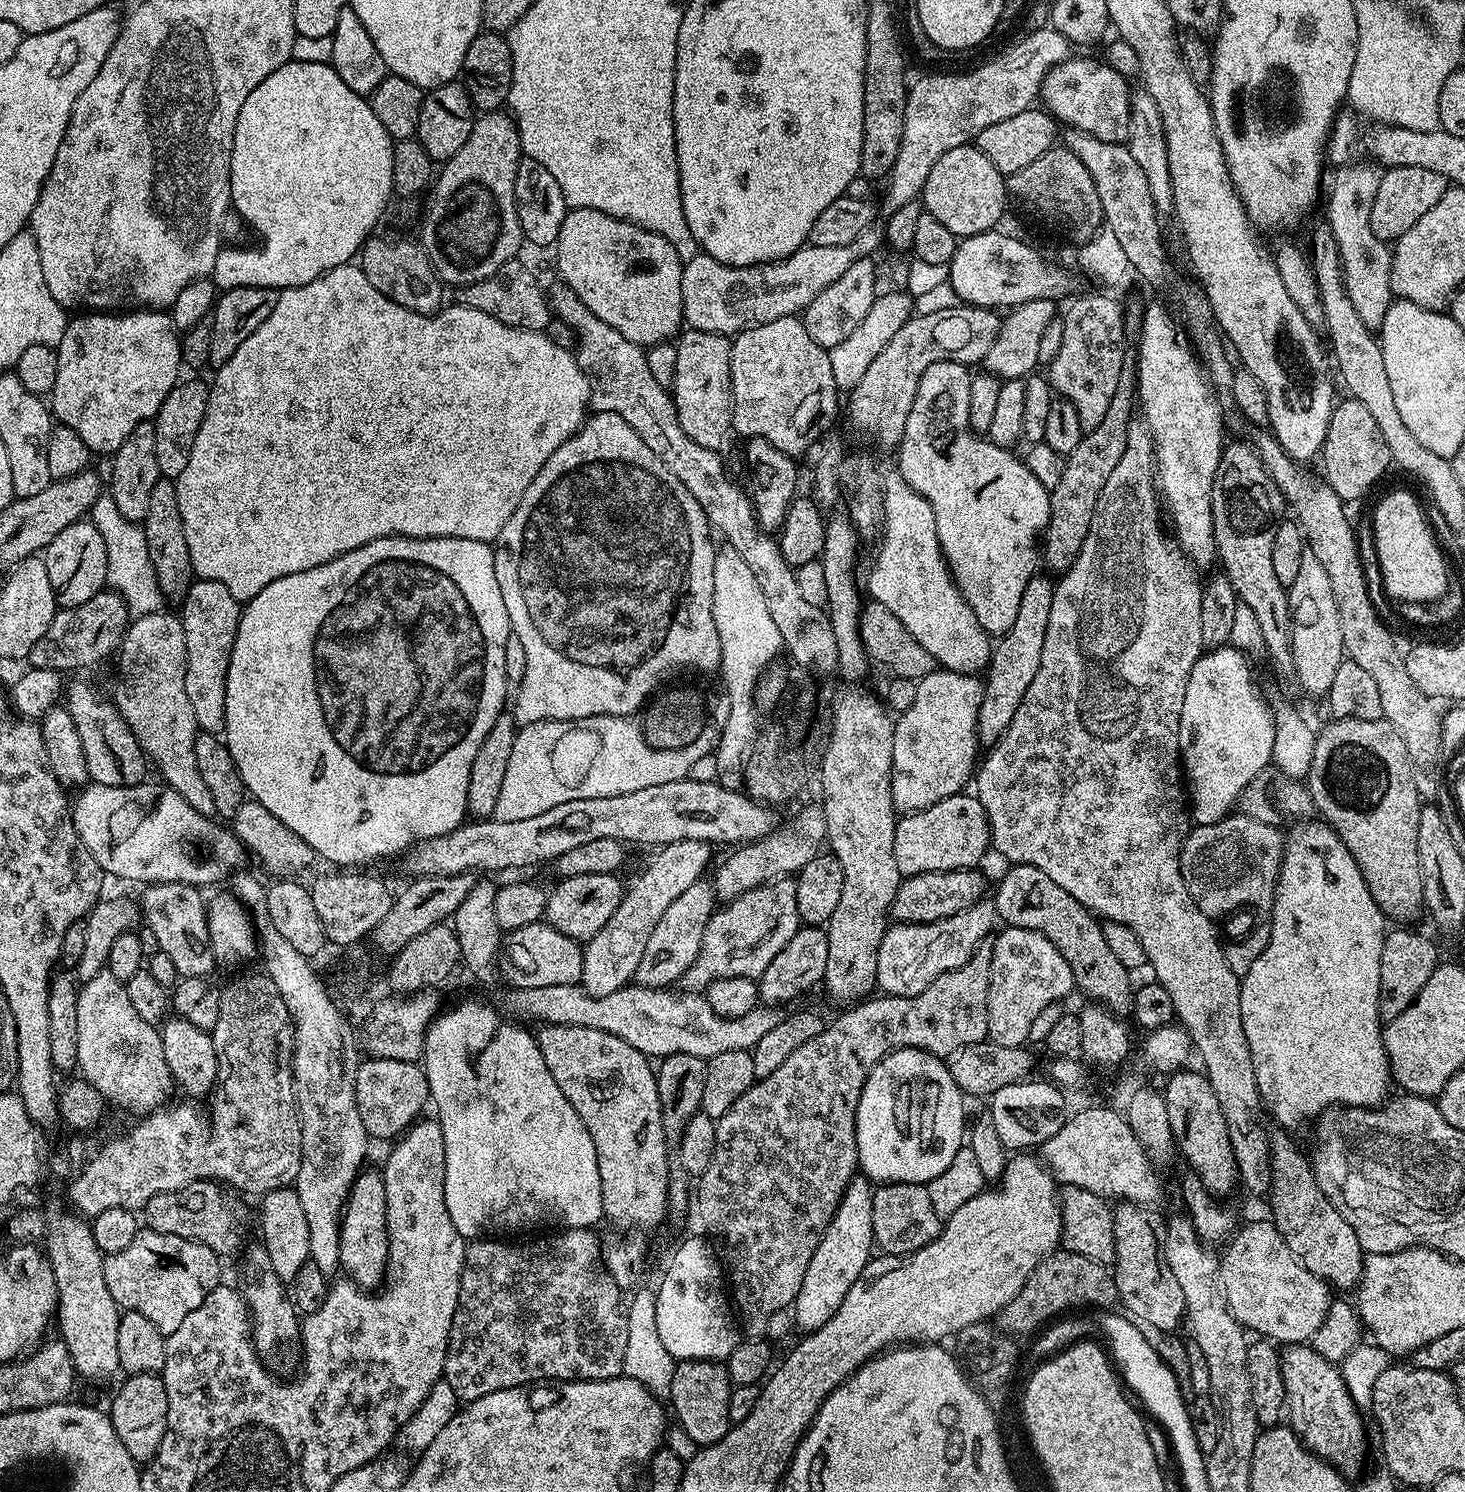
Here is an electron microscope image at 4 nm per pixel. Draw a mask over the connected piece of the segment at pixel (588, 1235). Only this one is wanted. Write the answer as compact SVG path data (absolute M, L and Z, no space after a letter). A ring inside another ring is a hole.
M565 1228L548 1234L545 1240L532 1240L529 1244L499 1244L496 1238L480 1238L467 1245L464 1254L464 1273L460 1283L460 1297L448 1339L448 1353L442 1379L450 1382L457 1401L471 1402L486 1394L507 1388L522 1388L537 1382L567 1382L569 1380L613 1380L624 1370L626 1358L626 1322L628 1314L625 1301L620 1301L620 1286L601 1268L602 1248L596 1241L595 1231L587 1228Z

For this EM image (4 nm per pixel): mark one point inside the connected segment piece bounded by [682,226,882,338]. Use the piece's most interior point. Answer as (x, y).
(722, 299)

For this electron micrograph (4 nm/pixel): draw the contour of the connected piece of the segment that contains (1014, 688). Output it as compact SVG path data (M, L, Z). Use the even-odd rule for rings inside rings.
M1034 575L1030 582L1026 582L1022 602L1018 602L1014 626L1010 626L1010 630L995 641L992 649L992 657L988 660L986 675L982 680L984 693L976 727L976 739L981 745L991 746L1003 738L1010 722L1014 722L1018 706L1022 706L1022 698L1026 698L1026 690L1030 690L1030 682L1034 682L1034 674L1038 674L1038 666L1042 663L1042 642L1046 642L1046 622L1050 622L1054 587L1053 581L1048 581L1049 577L1043 575Z

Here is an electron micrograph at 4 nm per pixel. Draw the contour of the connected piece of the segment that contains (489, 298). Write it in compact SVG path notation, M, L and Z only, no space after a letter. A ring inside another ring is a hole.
M517 258L506 262L490 278L482 278L482 282L463 285L459 289L459 303L474 310L482 310L490 314L490 318L498 318L498 322L503 324L531 332L544 332L554 317L550 296L546 288L544 292L539 278L522 261L523 259Z

